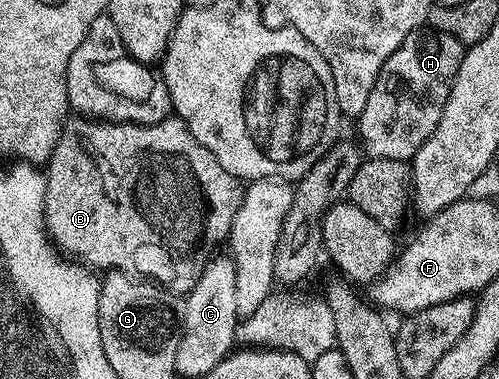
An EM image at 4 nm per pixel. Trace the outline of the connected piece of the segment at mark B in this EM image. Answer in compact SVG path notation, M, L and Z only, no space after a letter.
M81 115L70 116L66 121L63 131L59 135L59 143L55 147L55 151L49 156L47 162L47 172L45 173L45 228L49 235L49 240L62 254L70 253L73 257L78 257L82 261L82 266L88 267L90 270L105 269L104 271L120 271L126 275L136 275L141 279L148 279L150 282L156 283L162 289L168 289L169 292L178 295L188 295L195 287L195 283L199 283L199 275L203 275L203 267L214 256L217 244L224 242L228 238L231 231L231 223L235 219L235 211L239 211L241 200L245 190L242 182L235 175L231 175L227 171L227 167L223 167L223 163L219 163L219 159L215 159L215 155L211 155L211 151L207 151L207 147L203 147L203 143L199 143L199 139L195 139L195 135L191 135L191 131L183 122L177 120L176 116L170 115L164 121L155 123L154 125L131 125L128 123L110 123L100 119L86 119Z

